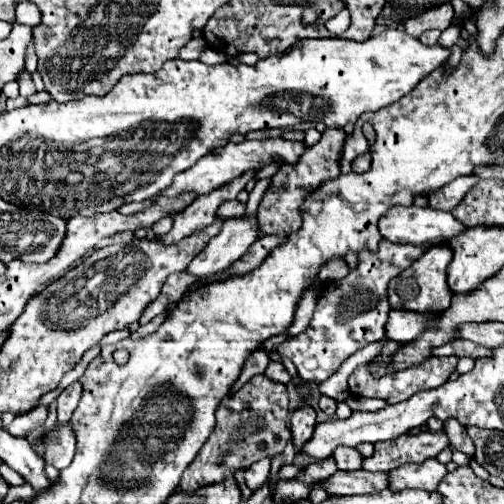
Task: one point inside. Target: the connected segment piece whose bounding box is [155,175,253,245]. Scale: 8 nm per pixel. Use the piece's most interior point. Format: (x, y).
(201, 212)

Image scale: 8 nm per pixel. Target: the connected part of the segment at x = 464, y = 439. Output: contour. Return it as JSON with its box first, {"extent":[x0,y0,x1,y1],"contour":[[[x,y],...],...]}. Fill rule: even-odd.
{"extent":[445,421,473,455],"contour":[[[449,421],[449,423],[445,423],[445,433],[449,435],[453,449],[457,449],[465,455],[473,455],[473,441],[469,439],[465,427],[461,427],[457,421]]]}

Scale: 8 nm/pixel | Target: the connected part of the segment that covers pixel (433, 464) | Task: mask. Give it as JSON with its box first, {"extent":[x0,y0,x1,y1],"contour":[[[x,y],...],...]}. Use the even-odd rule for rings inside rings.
{"extent":[389,459,447,491],"contour":[[[427,459],[423,465],[413,467],[401,465],[393,471],[389,471],[389,489],[391,491],[403,491],[403,489],[423,489],[423,491],[435,491],[437,483],[445,477],[447,469],[437,459]]]}

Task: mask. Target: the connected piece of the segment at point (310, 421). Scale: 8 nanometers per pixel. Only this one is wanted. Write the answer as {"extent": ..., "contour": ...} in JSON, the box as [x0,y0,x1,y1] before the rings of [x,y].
{"extent":[291,407,317,453],"contour":[[[301,407],[291,415],[291,433],[293,433],[293,445],[295,453],[301,453],[301,447],[311,439],[313,429],[317,423],[317,415],[311,407]]]}

